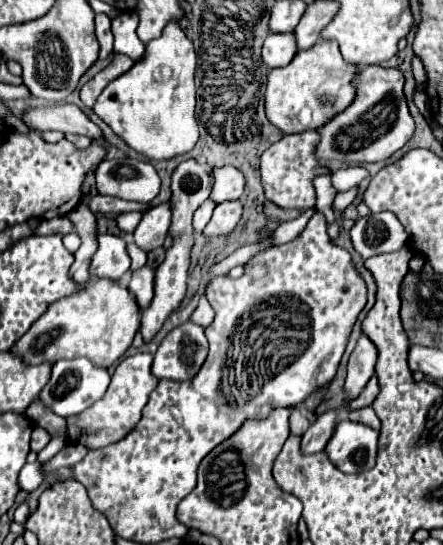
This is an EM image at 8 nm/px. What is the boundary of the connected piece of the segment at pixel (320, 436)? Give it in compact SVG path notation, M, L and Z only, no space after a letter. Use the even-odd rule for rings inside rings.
M327 411L323 415L319 415L319 419L307 429L307 433L301 437L301 451L303 455L311 455L317 451L323 451L331 431L337 423L337 411Z

